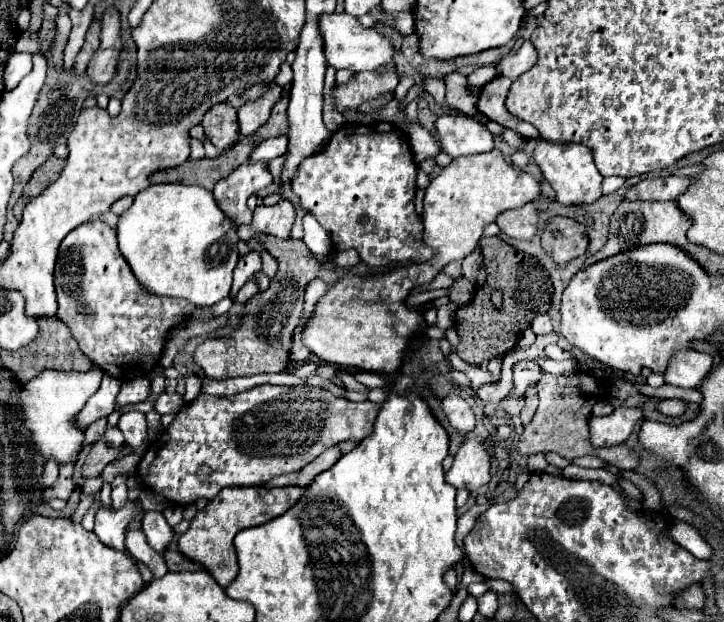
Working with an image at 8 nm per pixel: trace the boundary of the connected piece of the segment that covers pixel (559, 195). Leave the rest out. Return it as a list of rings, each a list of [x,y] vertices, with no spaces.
[[[542,136],[536,140],[536,150],[534,150],[534,162],[540,166],[544,178],[550,182],[550,186],[556,192],[556,200],[564,206],[568,204],[590,204],[602,196],[602,174],[594,166],[592,152],[578,142],[568,142],[568,144],[556,144],[550,140],[544,140]]]

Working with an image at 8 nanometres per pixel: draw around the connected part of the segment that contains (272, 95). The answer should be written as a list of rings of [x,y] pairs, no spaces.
[[[274,86],[260,100],[240,106],[240,118],[238,118],[238,122],[240,122],[240,136],[252,136],[256,130],[260,130],[268,122],[274,104],[280,98],[280,92],[282,92],[282,88]]]

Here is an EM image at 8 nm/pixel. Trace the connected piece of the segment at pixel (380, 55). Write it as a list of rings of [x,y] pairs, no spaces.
[[[322,14],[320,16],[320,34],[324,40],[324,56],[326,62],[336,68],[350,68],[352,72],[362,70],[382,70],[394,56],[394,46],[386,36],[380,36],[374,28],[364,28],[354,16],[342,14]]]

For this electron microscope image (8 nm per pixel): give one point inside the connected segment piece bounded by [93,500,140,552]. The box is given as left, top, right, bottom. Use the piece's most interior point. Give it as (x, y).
(110, 526)

